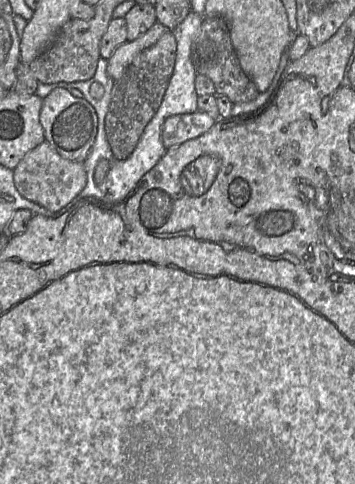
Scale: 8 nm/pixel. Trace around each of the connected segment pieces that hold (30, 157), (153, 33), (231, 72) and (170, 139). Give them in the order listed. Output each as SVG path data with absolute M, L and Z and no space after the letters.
M44 141L28 152L13 169L13 179L21 196L51 212L57 212L81 193L87 175L83 162L63 158L53 146Z
M156 21L144 34L119 46L107 59L109 77L114 81L120 79L135 56L152 46L166 30L169 29Z
M204 16L201 26L194 36L191 45L191 61L197 74L208 77L214 85L215 94L226 96L232 103L253 100L260 92L253 81L241 69L233 49L227 22L218 16Z
M201 111L169 116L161 130L163 145L170 149L196 138L208 131L214 122L215 119Z

